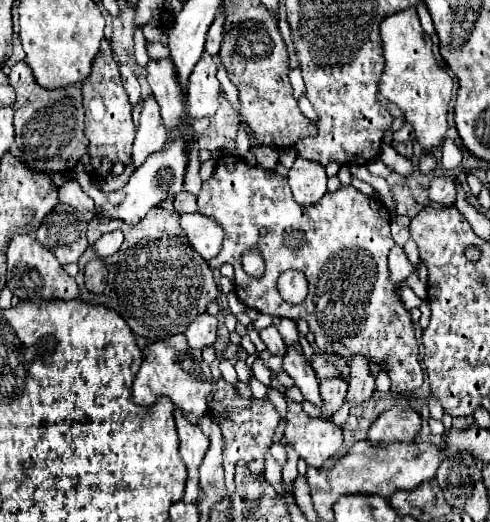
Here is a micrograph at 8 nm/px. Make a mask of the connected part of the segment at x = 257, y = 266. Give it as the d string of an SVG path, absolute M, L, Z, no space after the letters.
M248 250L244 252L244 258L242 258L242 266L248 274L252 276L260 276L264 272L264 260L260 258L260 252L258 250Z

